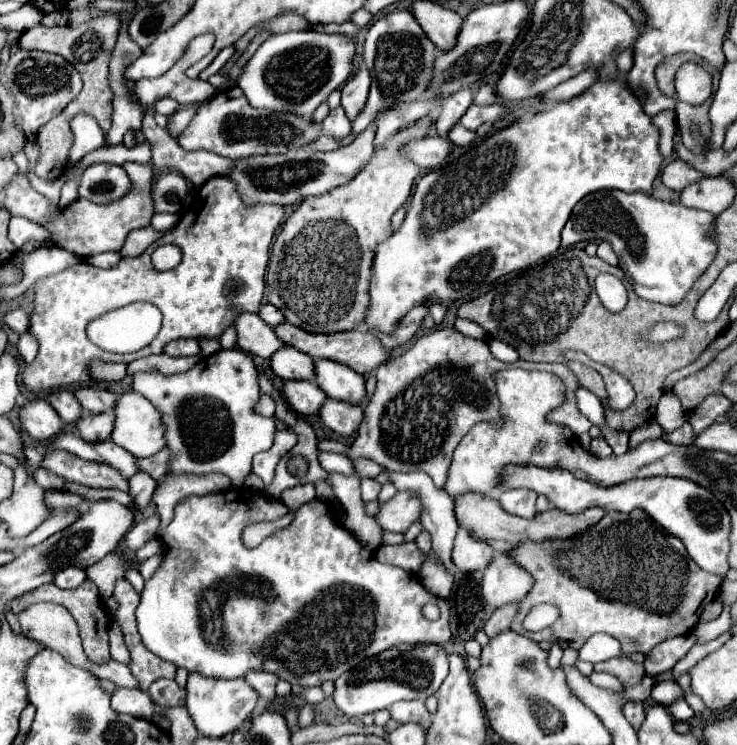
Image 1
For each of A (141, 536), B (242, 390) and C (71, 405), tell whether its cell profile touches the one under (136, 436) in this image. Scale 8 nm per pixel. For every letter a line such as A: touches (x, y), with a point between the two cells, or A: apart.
A: apart
B: touches (156, 409)
C: apart

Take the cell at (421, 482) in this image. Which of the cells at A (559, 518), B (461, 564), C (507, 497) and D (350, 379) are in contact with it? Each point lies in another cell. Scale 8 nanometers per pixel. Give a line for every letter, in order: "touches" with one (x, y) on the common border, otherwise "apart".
A: touches (454, 513)
B: touches (451, 551)
C: apart
D: apart

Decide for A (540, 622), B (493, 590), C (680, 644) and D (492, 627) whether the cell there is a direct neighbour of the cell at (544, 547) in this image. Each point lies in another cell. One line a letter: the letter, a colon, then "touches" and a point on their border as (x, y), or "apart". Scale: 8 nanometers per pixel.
A: touches (546, 626)
B: touches (525, 570)
C: touches (667, 639)
D: touches (513, 615)

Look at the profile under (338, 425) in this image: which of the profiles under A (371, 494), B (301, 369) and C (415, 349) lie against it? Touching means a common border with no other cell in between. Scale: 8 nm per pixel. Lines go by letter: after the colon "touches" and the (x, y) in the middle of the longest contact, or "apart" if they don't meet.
A: apart
B: apart
C: touches (361, 421)

